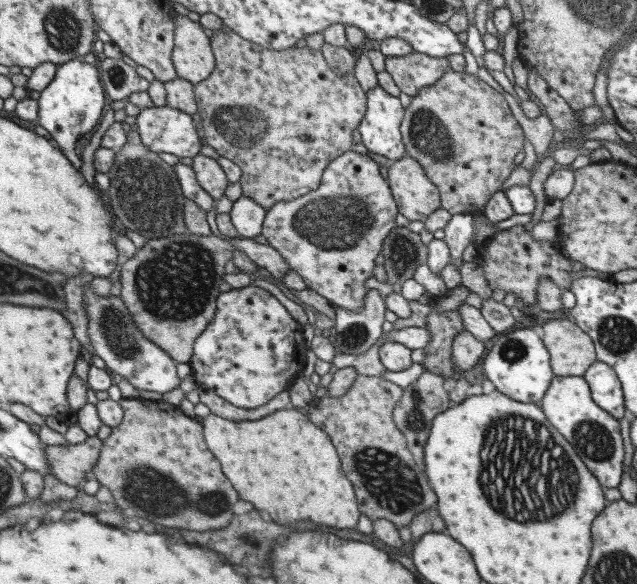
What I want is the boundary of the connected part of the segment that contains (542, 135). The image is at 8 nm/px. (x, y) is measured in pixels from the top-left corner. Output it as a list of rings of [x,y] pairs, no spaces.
[[[503,90],[502,95],[506,104],[508,104],[508,108],[511,110],[511,115],[521,127],[523,137],[528,139],[532,144],[537,160],[539,162],[542,161],[544,159],[543,153],[547,150],[548,143],[557,139],[556,131],[551,129],[549,119],[547,116],[541,114],[535,121],[525,117],[518,103],[514,101],[514,97],[510,93]]]

